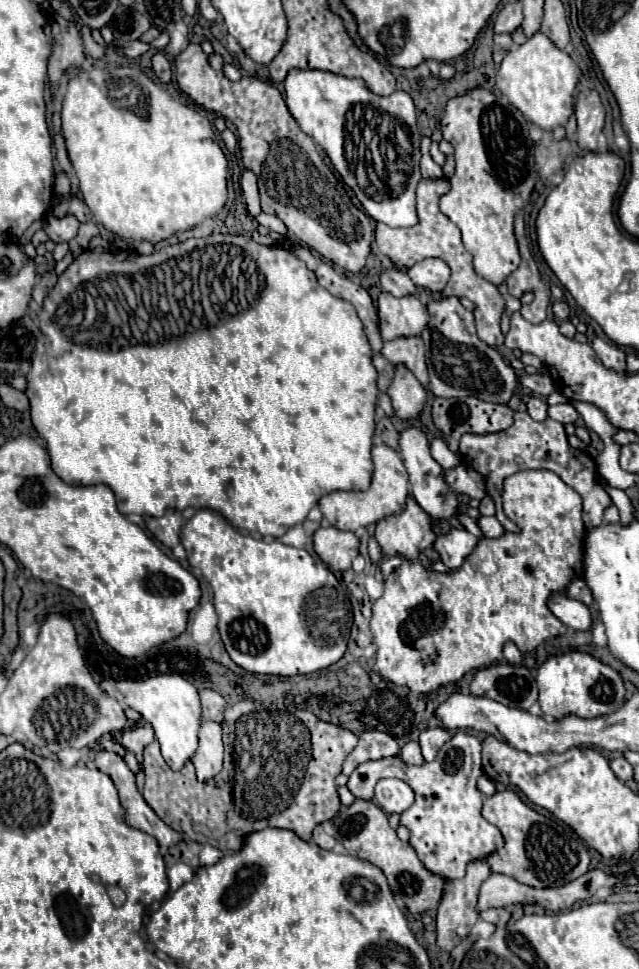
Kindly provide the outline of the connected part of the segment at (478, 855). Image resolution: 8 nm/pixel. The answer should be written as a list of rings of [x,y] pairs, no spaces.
[[[457,731],[451,741],[447,741],[437,759],[423,765],[407,765],[399,757],[377,759],[361,763],[347,781],[347,789],[357,797],[371,801],[373,789],[379,779],[397,777],[411,785],[415,791],[415,803],[403,811],[403,825],[411,831],[409,845],[415,849],[423,865],[443,877],[443,879],[461,879],[469,861],[485,859],[493,851],[503,847],[501,831],[483,819],[481,805],[483,795],[477,791],[477,779],[481,775],[481,743],[477,737]]]

